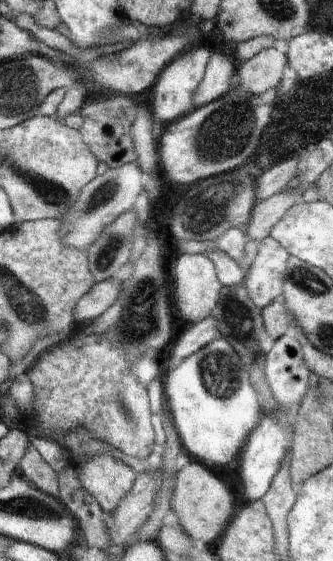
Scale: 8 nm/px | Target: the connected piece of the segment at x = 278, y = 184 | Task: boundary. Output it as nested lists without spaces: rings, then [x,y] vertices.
[[[290,158],[278,166],[274,166],[272,170],[264,172],[258,176],[256,180],[255,200],[263,202],[271,198],[274,194],[283,192],[288,188],[292,178],[298,176],[298,168],[302,168],[302,164],[298,164],[298,158]]]

